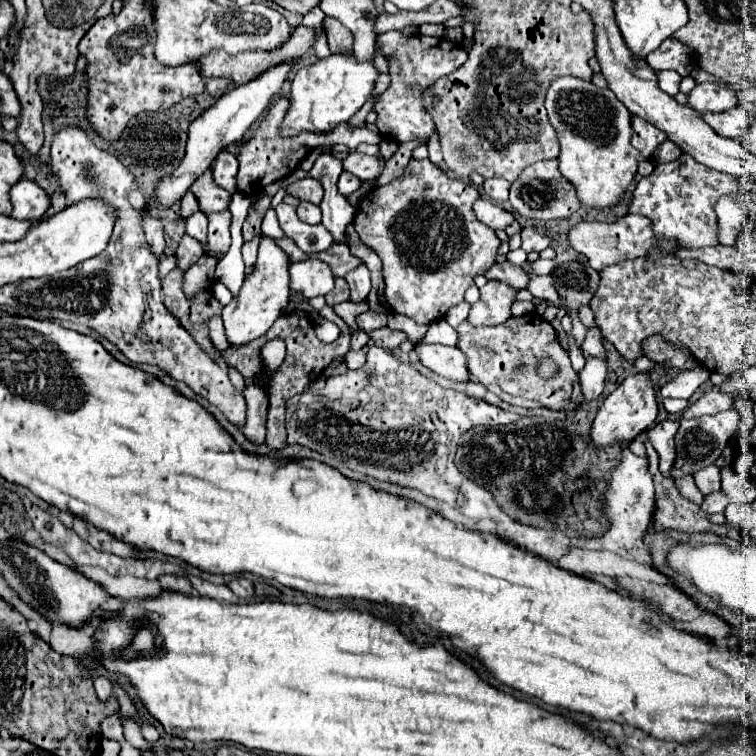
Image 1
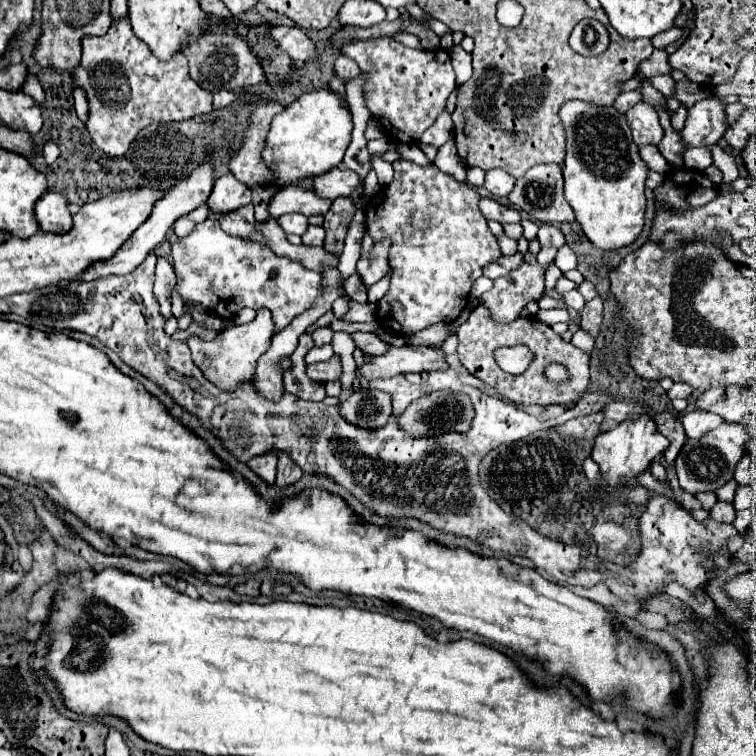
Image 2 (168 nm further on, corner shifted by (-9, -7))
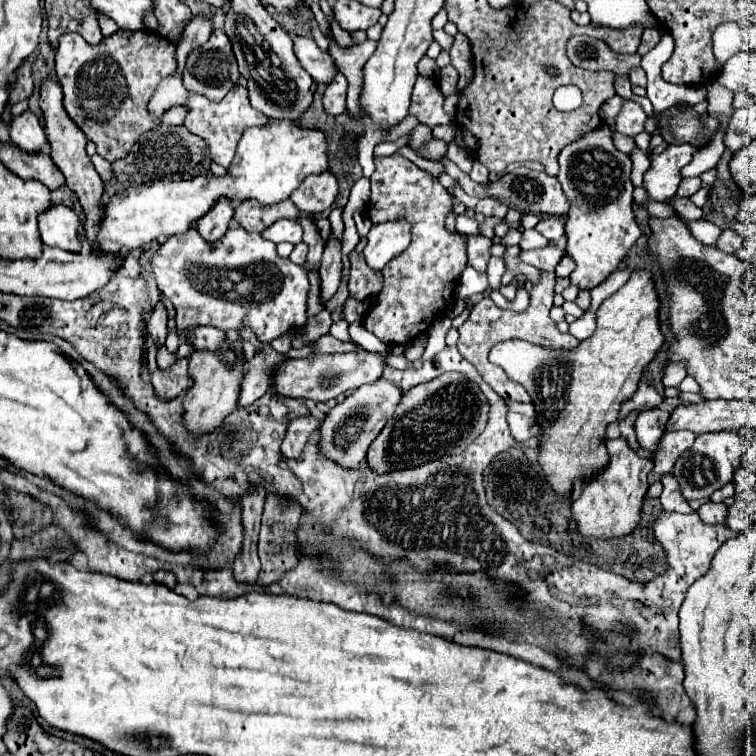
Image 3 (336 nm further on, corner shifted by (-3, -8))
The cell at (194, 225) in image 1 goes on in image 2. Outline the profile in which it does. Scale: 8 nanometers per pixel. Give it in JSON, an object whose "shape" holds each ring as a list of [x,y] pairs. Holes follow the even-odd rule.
{"shape":[[[214,217],[196,225],[194,231],[172,245],[172,265],[178,277],[178,293],[186,303],[204,307],[218,317],[230,319],[242,307],[268,307],[274,315],[276,331],[284,329],[296,315],[304,313],[320,291],[324,291],[316,271],[302,267],[298,261],[278,257],[270,249],[252,241],[242,241],[224,233]]]}

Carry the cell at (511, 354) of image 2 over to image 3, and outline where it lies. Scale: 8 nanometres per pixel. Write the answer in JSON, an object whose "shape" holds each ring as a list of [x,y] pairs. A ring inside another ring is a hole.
{"shape":[[[632,270],[630,280],[600,304],[600,308],[596,310],[596,330],[590,338],[582,340],[578,348],[562,352],[534,346],[524,340],[506,340],[490,350],[490,362],[500,366],[510,380],[522,384],[532,396],[536,420],[540,424],[538,464],[542,464],[546,482],[554,486],[554,492],[560,498],[572,494],[576,480],[586,482],[600,474],[608,464],[608,450],[604,446],[606,426],[618,420],[620,406],[630,400],[630,396],[634,396],[644,368],[654,360],[654,356],[664,344],[658,310],[660,298],[656,294],[652,274],[648,270]]]}

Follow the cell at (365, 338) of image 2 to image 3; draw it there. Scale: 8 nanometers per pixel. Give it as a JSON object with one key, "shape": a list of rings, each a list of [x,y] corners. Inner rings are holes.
{"shape":[[[324,334],[320,336],[314,346],[312,346],[314,352],[320,352],[320,354],[336,354],[336,352],[356,352],[358,346],[356,344],[350,344],[350,342],[340,342],[336,340],[334,336],[330,334]]]}

